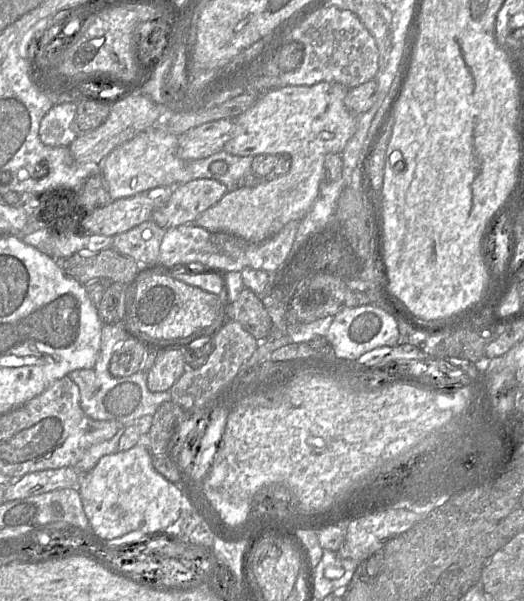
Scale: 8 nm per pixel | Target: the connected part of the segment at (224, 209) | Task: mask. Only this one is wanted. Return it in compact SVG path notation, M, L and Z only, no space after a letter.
M319 82L311 86L285 86L257 98L252 107L233 120L232 136L224 151L243 157L288 154L291 157L290 170L282 176L270 176L256 187L227 192L219 202L199 215L194 224L210 232L230 233L248 242L259 243L277 234L290 221L302 220L318 196L325 157L328 154L341 155L356 131L357 116L344 104L349 90L339 83Z

